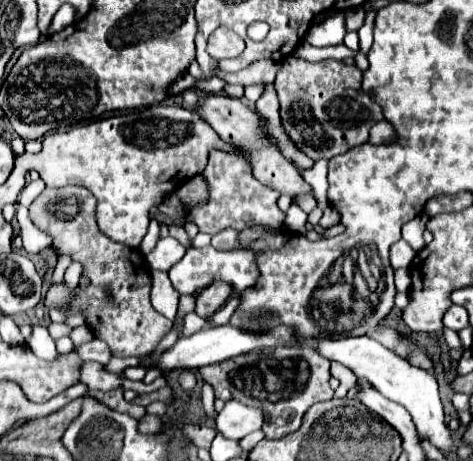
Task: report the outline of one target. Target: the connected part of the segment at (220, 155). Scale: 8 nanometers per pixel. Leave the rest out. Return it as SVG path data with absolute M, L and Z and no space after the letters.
M213 150L203 176L209 182L211 200L201 208L191 210L187 216L187 220L199 226L199 232L215 236L227 228L243 230L243 226L255 226L255 224L269 224L269 226L283 224L285 214L277 206L277 198L281 194L263 186L257 178L253 178L251 164L247 164L241 156Z

